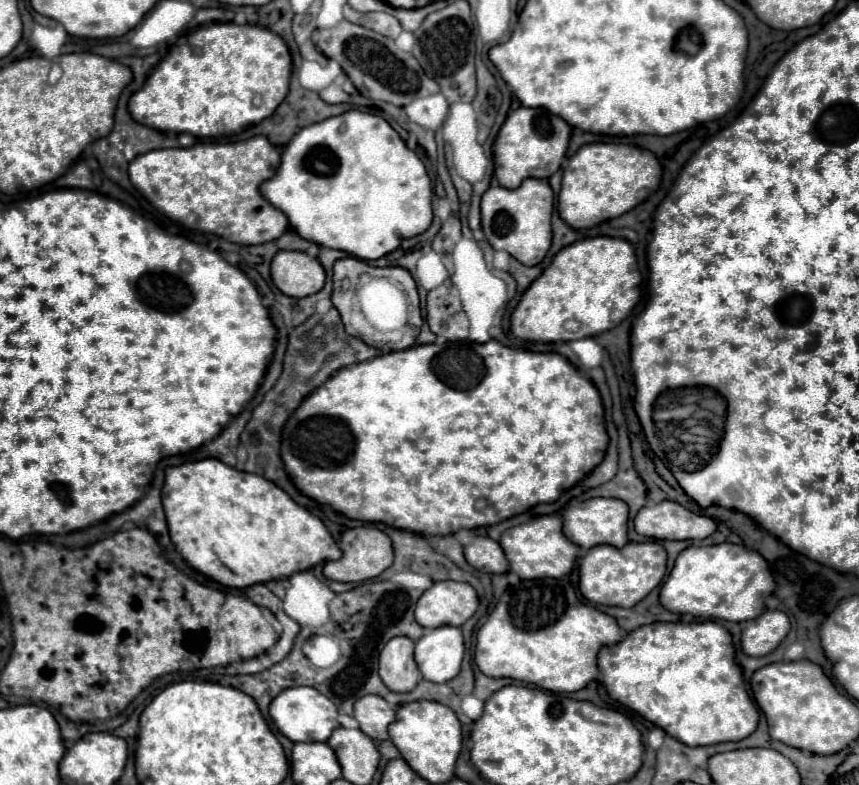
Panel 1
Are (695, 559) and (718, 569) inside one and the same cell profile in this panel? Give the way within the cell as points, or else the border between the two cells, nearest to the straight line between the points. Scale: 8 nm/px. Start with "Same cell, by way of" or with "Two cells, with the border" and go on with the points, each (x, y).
Same cell, by way of (707, 567)

